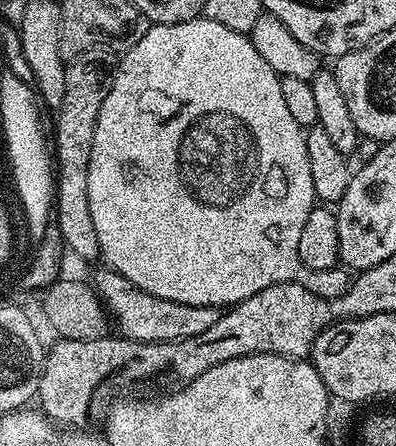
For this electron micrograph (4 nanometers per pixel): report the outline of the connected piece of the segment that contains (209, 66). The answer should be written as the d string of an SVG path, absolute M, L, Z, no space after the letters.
M205 18L180 22L179 24L151 24L149 30L144 34L144 38L140 38L140 42L136 42L136 46L132 46L127 52L121 53L114 69L114 78L110 82L110 89L104 98L104 106L100 106L100 118L96 118L96 134L92 138L92 158L88 162L88 210L92 210L92 222L96 225L96 238L98 239L98 251L101 259L103 261L106 259L110 263L107 265L113 271L119 272L121 276L128 278L128 282L132 282L140 290L144 290L156 298L168 298L168 302L184 302L184 306L212 306L222 310L227 306L244 302L244 298L252 298L252 294L260 294L260 290L268 290L268 286L276 286L277 284L296 284L318 297L325 298L325 300L334 300L337 297L342 297L350 288L351 273L342 266L335 266L328 270L312 270L304 265L304 262L300 262L300 254L298 253L300 250L300 230L304 230L304 222L315 207L316 197L312 186L312 170L308 167L306 133L298 125L296 118L292 118L288 106L284 103L284 93L280 91L280 77L272 70L272 66L268 66L268 62L264 62L264 58L260 58L260 54L256 54L256 46L252 46L249 35L236 30L228 30L228 26L220 26L220 22L212 22Z

